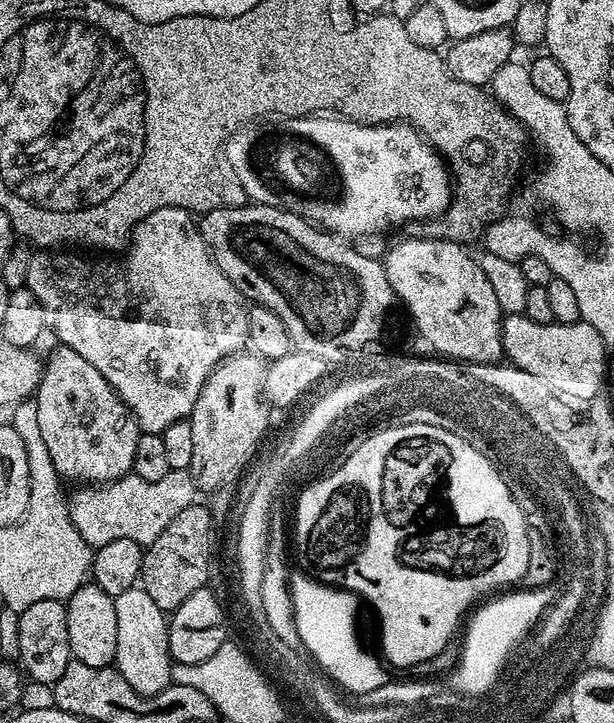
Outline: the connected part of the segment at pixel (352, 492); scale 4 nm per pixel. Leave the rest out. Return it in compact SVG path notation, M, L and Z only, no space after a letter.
M416 424L382 430L373 436L364 436L361 441L361 444L329 476L314 481L297 498L294 539L300 544L300 556L308 556L308 560L319 575L338 582L339 586L348 585L348 589L364 592L364 596L368 596L377 604L380 608L380 616L384 617L385 629L382 635L389 656L392 656L392 660L396 660L396 664L412 664L412 660L424 660L424 656L432 656L432 652L436 652L436 648L444 644L448 632L458 632L462 621L469 615L473 606L523 581L526 562L530 562L528 545L530 524L524 512L519 509L518 503L511 497L510 490L507 489L495 466L474 450L470 443L458 438L457 434L450 434L449 431L439 429L438 426Z

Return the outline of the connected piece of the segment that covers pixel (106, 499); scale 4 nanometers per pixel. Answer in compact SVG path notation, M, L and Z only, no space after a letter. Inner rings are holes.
M170 471L166 478L159 482L146 482L146 478L138 478L134 474L124 476L121 480L109 480L108 483L99 486L84 486L79 489L81 492L71 494L67 501L68 516L74 522L78 534L91 548L98 549L106 546L106 542L114 542L114 538L130 538L130 542L138 542L141 546L147 546L174 522L177 514L182 514L190 505L197 503L198 489L192 481L191 471L182 472Z

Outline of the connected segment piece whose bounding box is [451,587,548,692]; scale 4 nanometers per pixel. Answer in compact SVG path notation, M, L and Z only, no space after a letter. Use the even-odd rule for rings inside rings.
M548 587L512 590L481 603L467 621L468 633L465 636L463 633L458 663L451 669L456 675L456 684L464 684L468 692L480 692L480 688L488 688L488 680L492 680L492 672L496 672L496 664L500 664L504 648L508 648L508 644L512 644L512 640L516 640L516 636L520 636L528 624L532 624L532 616L544 608L544 600L548 600Z

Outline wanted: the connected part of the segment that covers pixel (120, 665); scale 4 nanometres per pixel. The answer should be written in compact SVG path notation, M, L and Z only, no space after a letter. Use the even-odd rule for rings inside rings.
M139 586L122 590L122 594L114 598L114 614L118 614L118 650L114 666L138 694L158 694L173 683L174 661L168 649L169 617L154 602L154 598L150 598L150 594Z

